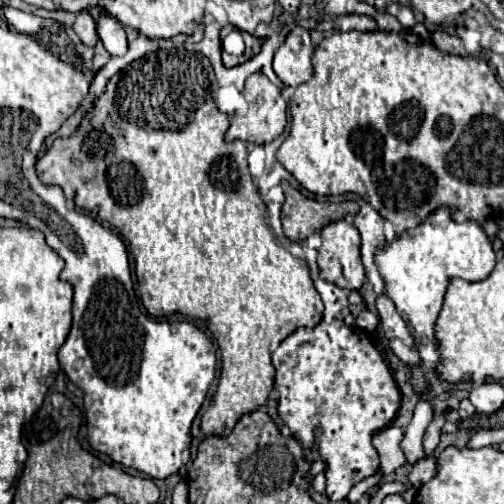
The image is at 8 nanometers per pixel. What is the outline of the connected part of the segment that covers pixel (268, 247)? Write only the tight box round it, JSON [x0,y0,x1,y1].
[36,48,324,436]

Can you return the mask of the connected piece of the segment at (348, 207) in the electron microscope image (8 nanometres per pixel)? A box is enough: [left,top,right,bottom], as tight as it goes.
[282,180,356,242]

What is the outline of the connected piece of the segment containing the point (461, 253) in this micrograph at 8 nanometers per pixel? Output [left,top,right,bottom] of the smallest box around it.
[376,206,496,360]

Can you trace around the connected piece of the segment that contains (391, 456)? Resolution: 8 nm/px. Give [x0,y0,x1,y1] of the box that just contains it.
[372,426,406,476]

